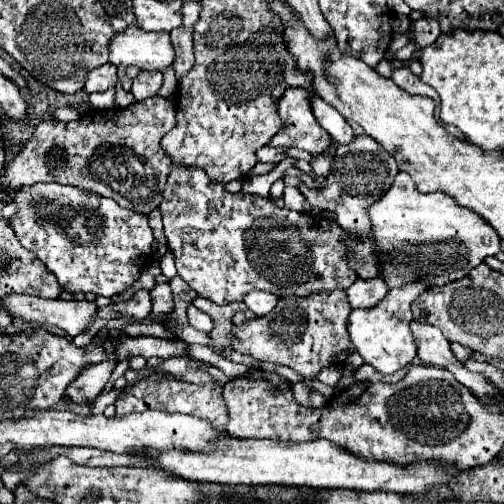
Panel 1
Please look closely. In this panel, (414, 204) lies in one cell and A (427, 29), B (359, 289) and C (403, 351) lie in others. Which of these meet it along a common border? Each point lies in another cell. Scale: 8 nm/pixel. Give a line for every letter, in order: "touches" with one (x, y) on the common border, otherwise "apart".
A: apart
B: touches (386, 282)
C: touches (413, 281)

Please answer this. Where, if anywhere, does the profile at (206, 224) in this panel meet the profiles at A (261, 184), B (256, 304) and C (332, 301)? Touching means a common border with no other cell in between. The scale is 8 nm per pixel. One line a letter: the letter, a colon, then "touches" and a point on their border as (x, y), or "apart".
A: touches (254, 194)
B: touches (261, 290)
C: touches (312, 293)

